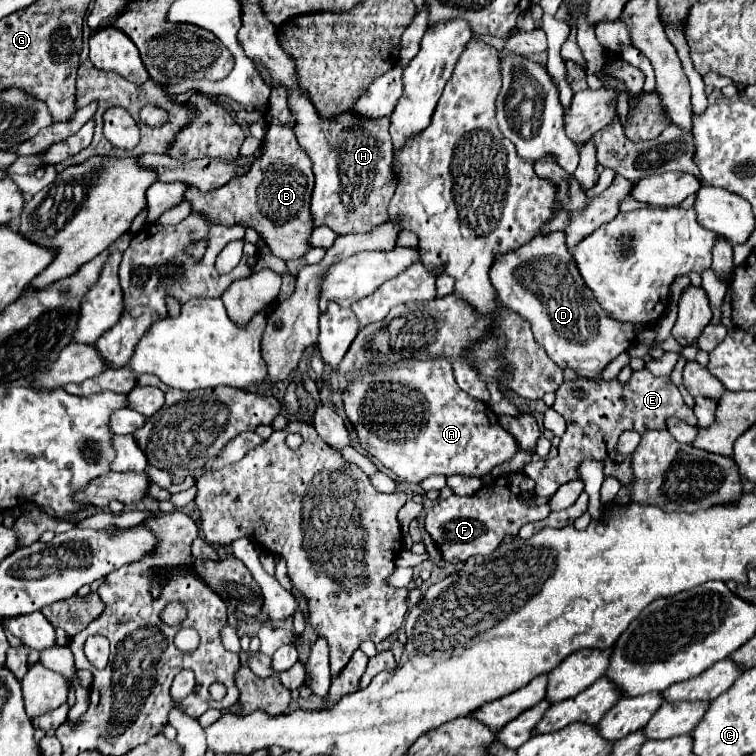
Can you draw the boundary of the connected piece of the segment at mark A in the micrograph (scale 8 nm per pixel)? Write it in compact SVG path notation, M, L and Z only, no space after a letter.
M442 357L354 379L346 387L344 407L362 447L408 483L432 475L484 477L520 451L516 437L492 419L488 405L458 387L450 361Z

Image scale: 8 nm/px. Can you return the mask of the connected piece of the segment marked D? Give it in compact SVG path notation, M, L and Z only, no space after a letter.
M562 231L534 237L532 241L528 241L520 249L506 253L506 257L498 257L496 265L492 267L490 277L492 277L492 285L496 285L496 289L498 289L500 303L530 321L532 333L538 339L540 347L544 347L548 357L562 369L566 369L566 367L574 369L580 377L598 375L612 359L616 359L620 353L628 351L628 347L632 347L636 341L634 339L634 325L608 317L608 313L596 301L592 289L588 289L584 285L584 279L576 267L572 253L564 245Z

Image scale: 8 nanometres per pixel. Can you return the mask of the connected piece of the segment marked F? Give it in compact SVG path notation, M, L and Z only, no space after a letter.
M522 473L506 475L502 481L494 483L494 489L480 489L470 497L452 495L436 503L426 513L426 531L442 551L442 557L450 563L466 561L472 555L488 555L502 543L504 533L518 533L524 523L548 517L548 505L528 507L522 503L522 499L530 495L534 495L534 485L528 477L522 477Z

